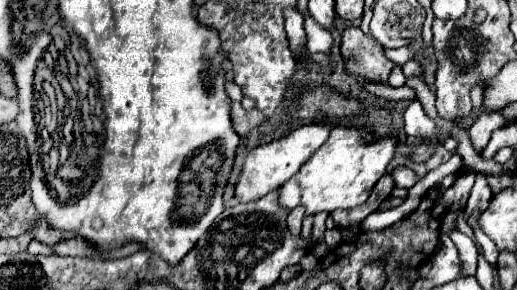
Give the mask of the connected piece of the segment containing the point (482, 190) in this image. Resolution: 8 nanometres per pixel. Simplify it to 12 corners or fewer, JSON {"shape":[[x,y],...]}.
{"shape":[[477,174],[475,188],[471,190],[465,218],[473,210],[485,212],[491,190],[487,176]]}

